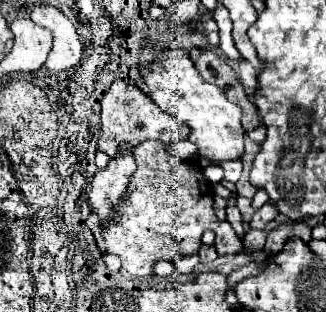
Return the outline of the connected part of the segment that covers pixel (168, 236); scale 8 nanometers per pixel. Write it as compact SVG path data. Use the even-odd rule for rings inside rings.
M156 140L138 144L134 148L134 160L136 172L130 178L126 196L118 202L118 226L102 228L104 252L116 254L126 272L144 278L154 274L158 260L174 262L180 256L198 254L202 232L208 228L218 236L216 250L220 254L246 254L246 246L238 240L230 224L218 220L214 214L212 184L204 178L200 166L170 156L164 144ZM222 240L224 244L220 244Z

